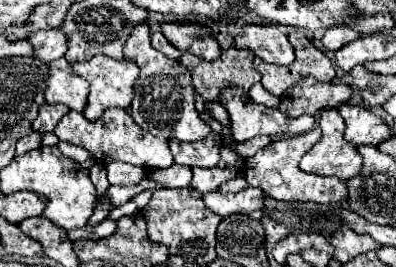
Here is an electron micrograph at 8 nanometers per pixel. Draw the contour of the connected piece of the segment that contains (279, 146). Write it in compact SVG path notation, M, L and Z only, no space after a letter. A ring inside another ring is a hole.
M319 127L311 129L309 133L291 137L291 139L277 139L265 149L257 151L253 157L247 159L245 179L249 185L263 189L267 195L271 195L277 201L313 201L313 203L343 203L347 201L347 183L335 177L319 177L319 175L307 175L299 169L299 159L305 155L305 151L317 143L321 137Z

